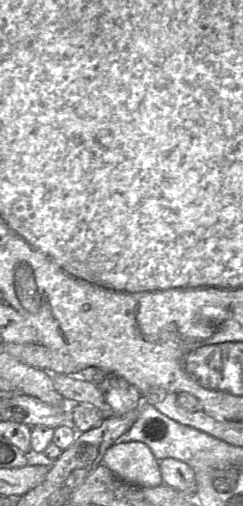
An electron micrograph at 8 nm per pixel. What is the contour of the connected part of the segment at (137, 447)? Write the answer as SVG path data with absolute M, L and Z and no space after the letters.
M142 442L116 443L105 452L102 463L125 482L156 487L163 483L159 461Z

